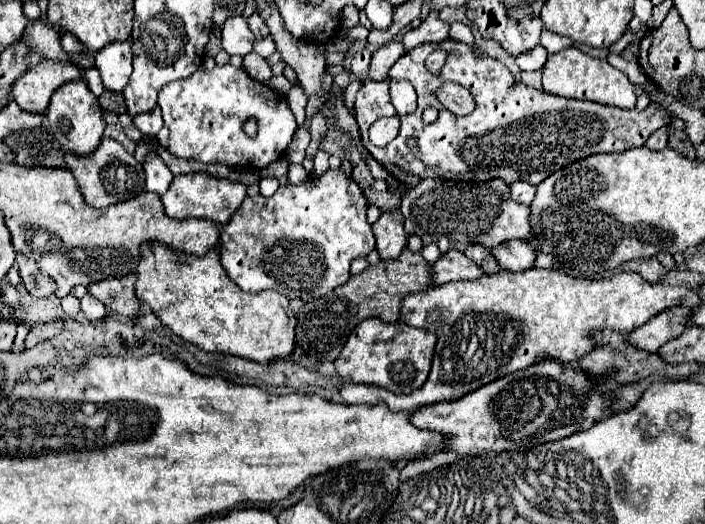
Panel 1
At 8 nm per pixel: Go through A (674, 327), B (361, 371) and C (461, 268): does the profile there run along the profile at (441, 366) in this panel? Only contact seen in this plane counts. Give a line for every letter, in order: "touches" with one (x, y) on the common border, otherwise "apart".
A: touches (652, 316)
B: touches (426, 377)
C: touches (460, 279)

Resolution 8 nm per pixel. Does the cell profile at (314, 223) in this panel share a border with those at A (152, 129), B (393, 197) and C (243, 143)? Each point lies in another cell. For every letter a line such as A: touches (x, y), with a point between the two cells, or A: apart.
A: apart
B: touches (365, 197)
C: apart

